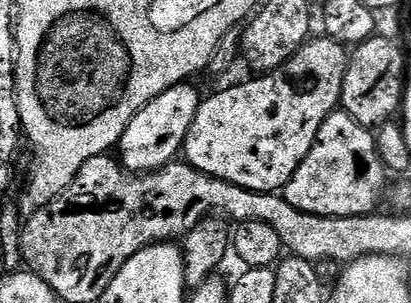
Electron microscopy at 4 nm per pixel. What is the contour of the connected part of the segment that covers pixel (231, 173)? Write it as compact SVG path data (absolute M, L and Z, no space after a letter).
M328 38L310 39L306 44L292 56L288 62L281 68L276 68L274 72L266 72L258 75L257 80L249 80L246 84L237 84L234 88L225 88L222 92L217 92L214 96L206 95L201 101L199 110L195 114L195 122L191 122L191 130L185 139L183 149L184 159L195 170L199 170L208 176L215 178L223 178L227 182L231 182L240 188L246 188L252 192L271 192L280 193L285 185L289 183L291 177L295 174L297 167L303 162L303 158L307 158L307 154L311 150L311 146L317 137L319 126L332 112L338 111L341 103L341 91L343 90L343 78L347 74L347 66L349 65L350 53L347 51L346 45L335 42Z

